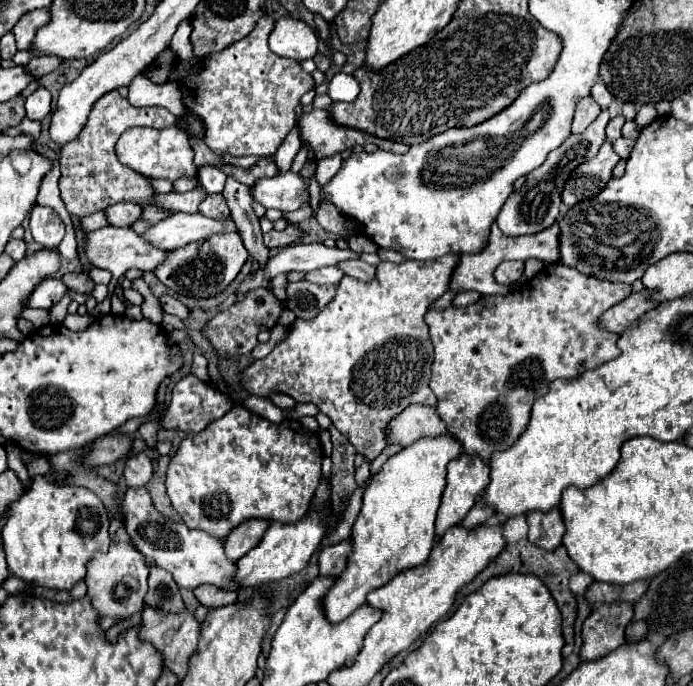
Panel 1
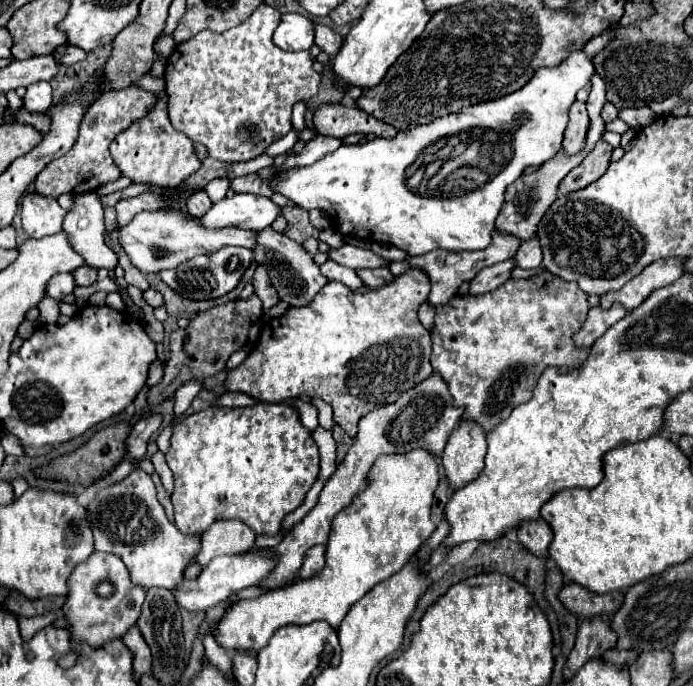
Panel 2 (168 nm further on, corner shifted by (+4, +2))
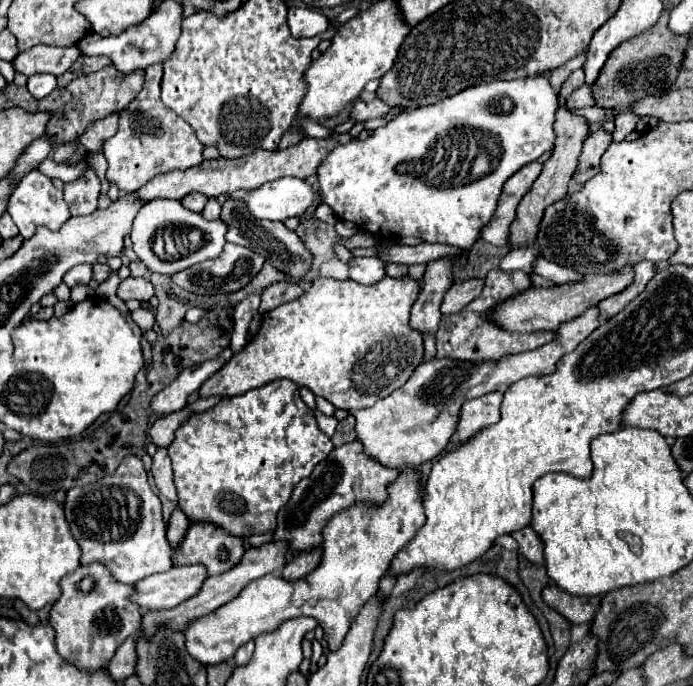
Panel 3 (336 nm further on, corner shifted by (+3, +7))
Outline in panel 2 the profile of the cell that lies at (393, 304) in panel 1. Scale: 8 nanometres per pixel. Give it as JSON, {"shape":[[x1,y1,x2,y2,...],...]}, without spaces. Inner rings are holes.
{"shape":[[408,269,404,275,378,289,362,287,352,291,344,283,328,281,310,305,290,307,282,317,268,319,262,325,260,337,248,359,240,367,228,371,224,387,226,391,238,391,266,403,282,403,298,395,318,397,334,409,334,423,354,437,360,417,396,401,404,391,432,373,430,333,418,321,418,307,426,301,428,293,430,281,420,269]]}

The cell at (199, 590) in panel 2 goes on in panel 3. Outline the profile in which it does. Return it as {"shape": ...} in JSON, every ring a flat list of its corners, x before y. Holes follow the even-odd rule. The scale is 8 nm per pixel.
{"shape":[[203,564,173,566,169,572,151,574,139,580,133,600,147,610,169,610,197,596,205,580,207,568,203,568]]}

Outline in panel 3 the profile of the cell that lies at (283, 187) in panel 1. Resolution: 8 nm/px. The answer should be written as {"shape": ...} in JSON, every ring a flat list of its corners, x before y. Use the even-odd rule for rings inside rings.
{"shape":[[537,74,523,80,467,88,459,92,459,96,451,96,431,108,403,112,377,128,367,140,349,140,329,152,315,172,321,198,341,220,353,222,359,230,395,238,415,236,429,244,449,244,471,250,473,244,481,240,481,230,491,222,497,210,503,184,517,170,555,148,553,122,557,108,559,92,553,88,549,74],[505,100,511,102,509,110,505,110],[475,150,481,156,481,166,467,162,471,154,477,158]]}

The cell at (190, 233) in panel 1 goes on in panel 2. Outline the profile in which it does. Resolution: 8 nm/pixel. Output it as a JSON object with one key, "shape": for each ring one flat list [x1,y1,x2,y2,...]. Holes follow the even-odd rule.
{"shape":[[236,193,234,197,224,197,214,203,206,215,202,215,202,223,208,229,220,227,238,227,238,229,264,229,272,225,282,215,282,207,278,207,272,199]]}

